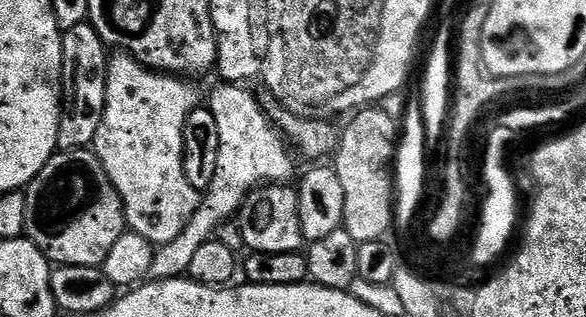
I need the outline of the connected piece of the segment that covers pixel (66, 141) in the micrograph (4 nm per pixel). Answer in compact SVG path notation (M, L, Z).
M90 22L66 29L61 42L63 67L63 109L57 130L58 151L78 152L92 147L97 138L97 126L105 114L107 101L107 65L109 47Z

